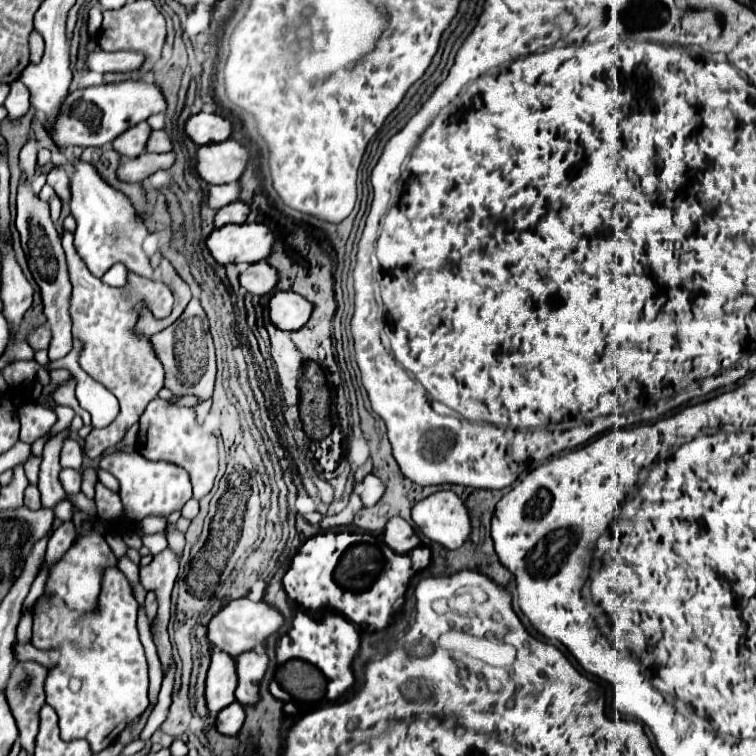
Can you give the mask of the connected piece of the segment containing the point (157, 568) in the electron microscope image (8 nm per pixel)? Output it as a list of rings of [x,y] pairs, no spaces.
[[[170,547],[160,551],[154,561],[148,567],[140,569],[140,583],[146,591],[156,591],[160,609],[158,609],[158,655],[164,665],[164,673],[170,667],[170,639],[168,639],[168,619],[170,619],[170,593],[178,575],[178,553],[174,553]]]

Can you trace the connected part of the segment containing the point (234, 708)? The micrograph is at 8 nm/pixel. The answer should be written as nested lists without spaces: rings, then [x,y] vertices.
[[[234,701],[232,705],[228,705],[226,709],[222,709],[218,713],[216,727],[224,735],[238,735],[240,729],[242,729],[242,725],[244,725],[244,719],[246,719],[244,705],[240,705],[238,701]]]

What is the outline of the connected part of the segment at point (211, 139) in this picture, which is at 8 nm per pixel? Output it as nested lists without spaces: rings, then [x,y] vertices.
[[[198,113],[192,115],[186,123],[186,133],[198,145],[220,143],[232,137],[232,123],[216,113]]]

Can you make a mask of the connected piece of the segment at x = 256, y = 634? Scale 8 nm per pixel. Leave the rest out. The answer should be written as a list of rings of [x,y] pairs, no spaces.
[[[242,597],[242,599],[230,601],[226,607],[222,607],[218,611],[218,615],[214,615],[214,619],[208,625],[208,639],[210,639],[212,647],[220,647],[226,653],[230,653],[232,657],[238,657],[240,653],[260,647],[282,625],[284,625],[284,615],[276,607],[272,607],[266,601],[254,603],[248,597]]]

